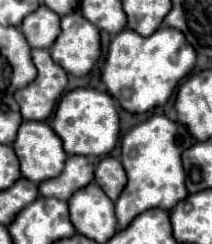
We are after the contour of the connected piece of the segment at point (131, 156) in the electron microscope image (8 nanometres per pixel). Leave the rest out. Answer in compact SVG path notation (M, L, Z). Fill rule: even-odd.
M160 114L134 126L122 138L122 166L128 174L128 184L116 202L116 218L120 228L126 228L138 214L150 208L172 210L180 200L188 196L184 184L186 176L182 168L182 152L192 144L194 138L184 124L172 122Z

